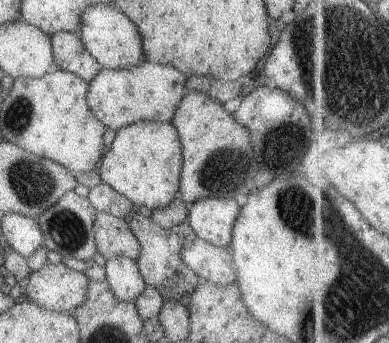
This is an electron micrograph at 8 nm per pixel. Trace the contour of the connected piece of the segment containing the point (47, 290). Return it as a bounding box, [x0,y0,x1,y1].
[25,262,88,313]

